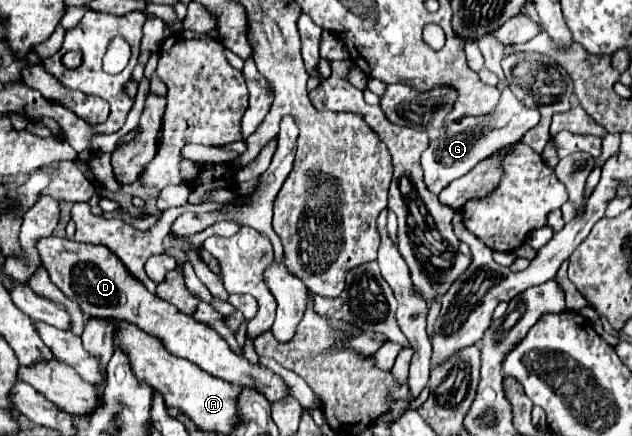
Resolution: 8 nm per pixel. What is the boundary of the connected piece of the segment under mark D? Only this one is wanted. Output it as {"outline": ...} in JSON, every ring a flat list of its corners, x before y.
{"outline":[[49,236,45,238,45,242,41,242,41,246,37,246,37,250,41,250,41,260,45,270,49,272,51,282,67,298,79,302,87,316,109,316,133,322,141,330,159,336,165,342,165,348,171,350,171,354,197,364,199,368,217,378,223,378,229,384,257,390,269,402,279,402,289,396,289,388,281,376,261,364,249,362,245,356,235,354,213,328,195,320,193,316,181,314,173,304,149,294,145,286,141,286,141,282,137,282,125,270,125,266,121,266,121,262,117,262,115,254,109,254,109,250,105,250,105,246,81,244,75,240]]}

